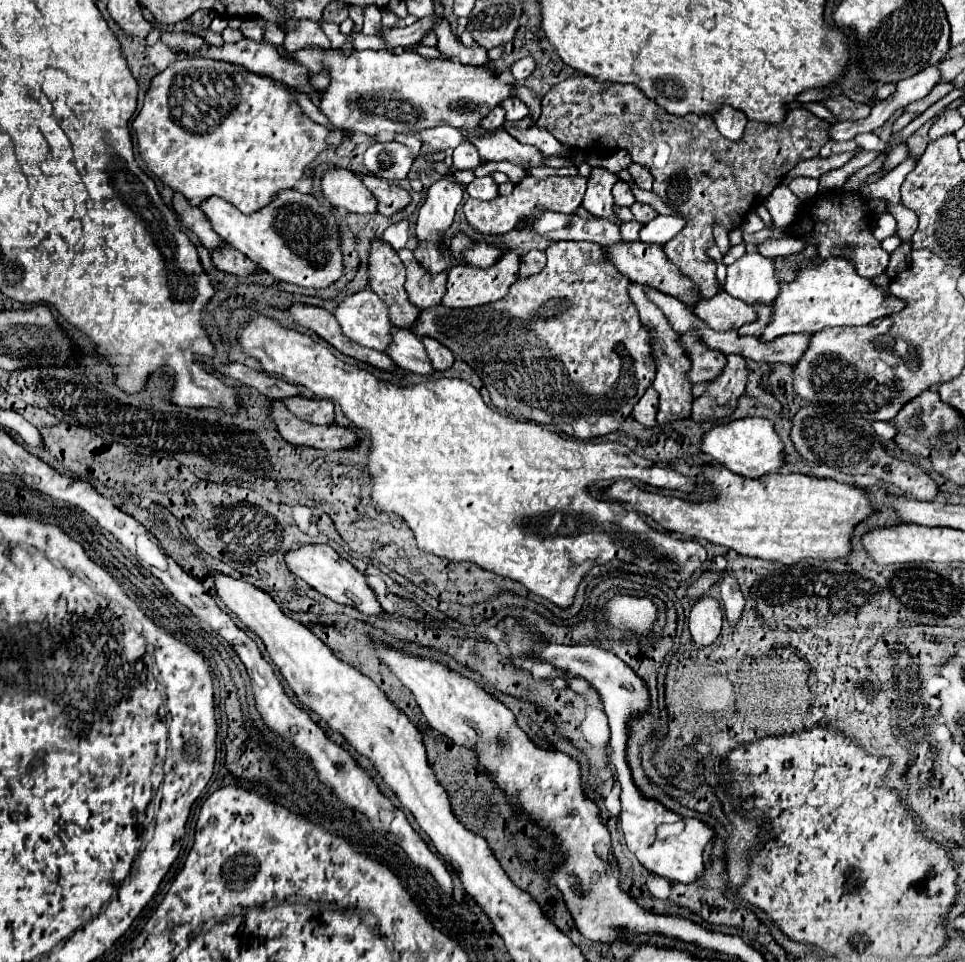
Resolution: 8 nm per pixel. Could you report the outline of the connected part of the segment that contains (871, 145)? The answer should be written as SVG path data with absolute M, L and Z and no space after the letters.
M862 133L862 135L858 135L858 137L856 137L856 143L858 143L860 149L876 151L876 153L886 151L886 147L888 147L888 145L886 145L878 135L874 135L874 133Z

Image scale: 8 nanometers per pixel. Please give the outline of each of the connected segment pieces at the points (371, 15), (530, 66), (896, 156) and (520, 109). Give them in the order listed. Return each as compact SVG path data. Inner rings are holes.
M374 5L364 7L364 29L362 29L362 33L364 33L364 35L376 35L378 29L382 29L380 9L374 7Z
M524 57L524 59L516 61L510 71L512 71L516 83L522 83L534 71L534 57Z
M904 145L894 147L894 149L888 153L888 161L886 161L884 169L886 169L886 171L894 169L894 167L896 167L896 165L900 165L900 163L902 163L906 157L908 157L908 153L906 153L906 147L904 147Z
M510 97L508 101L502 103L502 107L506 111L506 121L520 121L522 117L528 115L528 107L518 97Z

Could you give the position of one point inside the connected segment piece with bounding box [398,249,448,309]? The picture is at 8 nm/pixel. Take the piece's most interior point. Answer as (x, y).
(425, 290)

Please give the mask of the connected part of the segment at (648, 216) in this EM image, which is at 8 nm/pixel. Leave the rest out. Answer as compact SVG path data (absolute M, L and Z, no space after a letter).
M634 203L630 209L634 213L634 219L640 223L650 223L654 217L658 217L658 211L652 209L650 205L644 205L644 203Z

